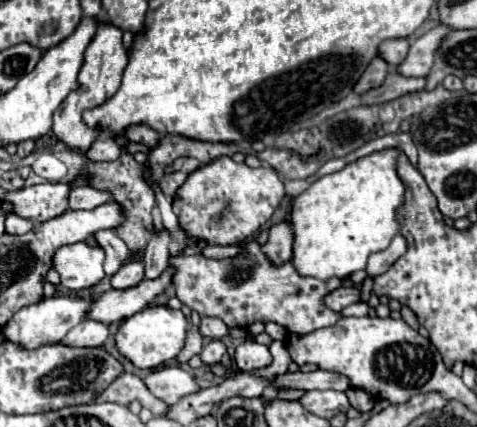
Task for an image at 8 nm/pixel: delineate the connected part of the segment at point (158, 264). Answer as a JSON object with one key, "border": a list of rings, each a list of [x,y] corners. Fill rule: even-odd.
{"border":[[[156,230],[154,236],[150,238],[144,252],[144,278],[146,280],[156,280],[166,270],[168,242],[170,242],[168,230]]]}

